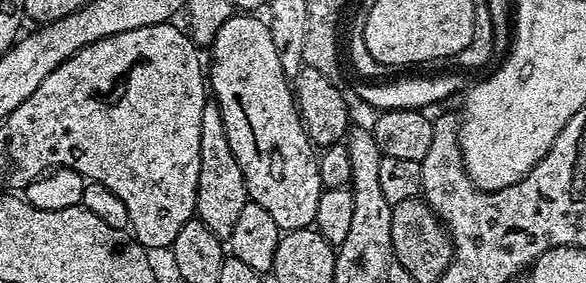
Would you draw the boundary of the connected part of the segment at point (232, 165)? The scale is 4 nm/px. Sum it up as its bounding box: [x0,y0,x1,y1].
[196,101,250,240]

